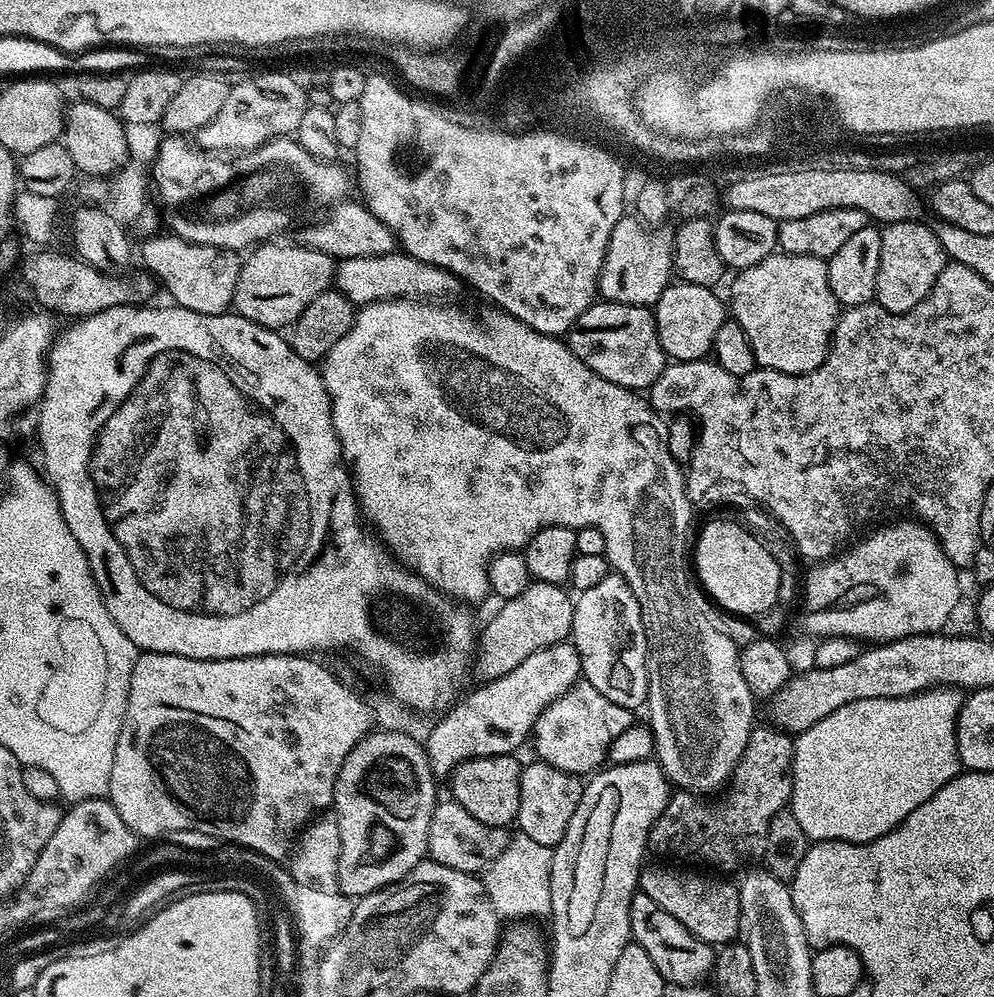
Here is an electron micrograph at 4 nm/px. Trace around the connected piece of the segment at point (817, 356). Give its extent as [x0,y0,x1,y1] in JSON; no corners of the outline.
[730,250,842,376]

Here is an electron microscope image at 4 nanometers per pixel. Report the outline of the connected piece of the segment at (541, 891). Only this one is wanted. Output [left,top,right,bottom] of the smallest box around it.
[482,835,553,922]

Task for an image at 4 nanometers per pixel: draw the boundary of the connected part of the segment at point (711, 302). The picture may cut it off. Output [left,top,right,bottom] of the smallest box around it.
[654,283,726,361]

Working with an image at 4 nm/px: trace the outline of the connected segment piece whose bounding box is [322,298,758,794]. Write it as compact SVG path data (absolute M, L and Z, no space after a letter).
M401 298L398 300L375 300L373 304L363 305L356 313L356 321L350 326L350 330L346 330L346 334L342 338L338 338L338 342L334 342L334 346L324 355L322 361L322 375L324 377L324 385L328 391L328 397L332 403L332 421L334 422L334 430L338 434L338 442L340 443L340 454L344 457L344 463L354 481L356 490L356 499L360 506L360 511L363 517L368 521L372 520L376 523L380 530L379 535L382 537L383 543L386 545L389 553L392 553L405 567L412 569L417 575L423 577L425 581L432 585L437 591L443 592L445 595L452 597L458 602L467 602L469 605L476 604L479 600L489 598L490 589L488 586L488 564L500 552L511 552L513 550L522 550L530 542L530 538L534 538L534 534L538 534L538 530L549 528L550 526L566 526L567 528L582 529L596 528L606 538L606 550L604 555L608 558L611 571L617 572L623 580L630 586L630 590L634 594L634 598L640 607L642 614L642 622L644 623L644 633L646 634L646 642L648 643L648 698L646 701L646 713L648 712L648 720L646 719L647 727L652 730L652 746L654 749L654 759L659 764L660 769L666 774L669 785L675 786L677 789L691 792L693 794L708 794L704 792L716 792L720 787L727 785L732 778L732 772L736 769L736 764L742 758L742 754L746 750L748 740L752 737L752 729L757 723L756 720L756 704L757 697L753 696L750 686L746 686L746 678L742 678L742 670L740 669L740 648L726 634L722 634L722 630L718 630L716 625L716 616L713 615L711 603L696 604L696 600L692 596L688 596L688 572L690 576L690 568L684 565L684 551L689 551L690 536L688 540L688 527L692 524L692 507L693 501L690 499L688 489L686 487L686 472L682 465L675 460L668 449L668 425L665 417L661 413L655 412L652 405L639 391L623 388L614 382L606 382L606 378L602 378L598 374L594 374L594 370L590 370L590 366L586 366L586 362L582 362L582 358L578 358L578 354L574 354L568 349L567 343L563 339L555 336L547 336L538 330L534 330L530 326L526 326L518 318L514 318L509 312L501 312L499 310L491 310L484 316L484 324L479 324L474 317L468 312L463 312L460 308L451 308L451 303L448 302L425 302L420 298Z

